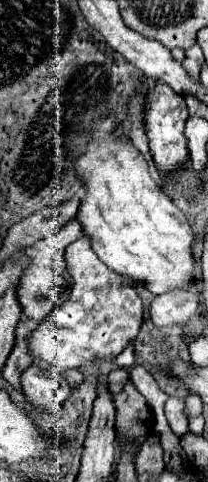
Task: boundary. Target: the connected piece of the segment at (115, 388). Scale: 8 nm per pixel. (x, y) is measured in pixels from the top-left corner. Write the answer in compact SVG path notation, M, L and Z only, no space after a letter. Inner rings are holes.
M114 369L110 375L108 375L108 391L112 393L112 395L116 395L116 393L120 393L120 389L124 387L124 377L130 377L130 373L128 373L128 369Z

